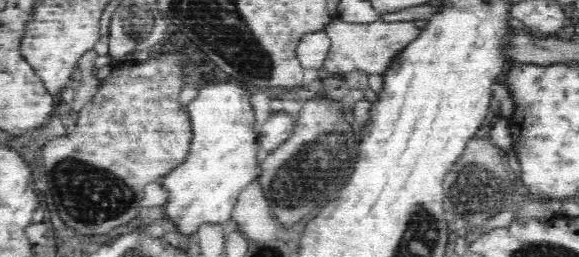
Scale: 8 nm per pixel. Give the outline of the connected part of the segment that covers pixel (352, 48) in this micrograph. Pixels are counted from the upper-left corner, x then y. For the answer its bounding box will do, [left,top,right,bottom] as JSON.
[323,17,421,75]

